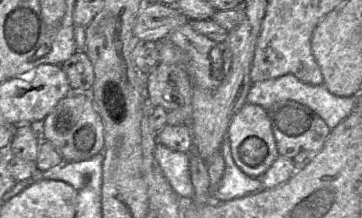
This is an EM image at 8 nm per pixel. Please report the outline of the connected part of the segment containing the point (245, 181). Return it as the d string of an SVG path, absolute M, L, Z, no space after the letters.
M227 137L222 142L220 153L224 159L224 174L218 188L211 194L209 202L229 201L263 189L260 178L246 175L236 165Z

